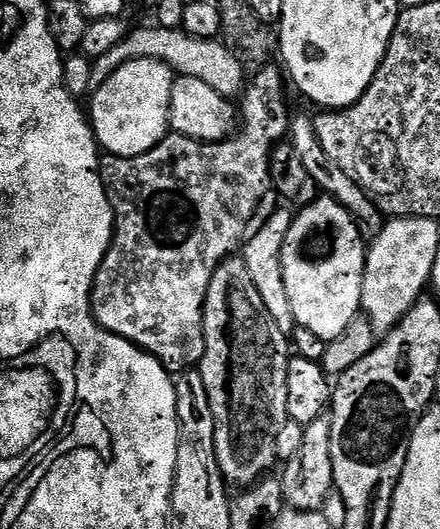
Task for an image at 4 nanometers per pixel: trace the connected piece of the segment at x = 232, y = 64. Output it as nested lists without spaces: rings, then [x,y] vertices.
[[[152,24],[152,26],[143,26],[140,30],[132,29],[114,48],[109,48],[109,52],[105,52],[105,56],[101,56],[92,61],[92,87],[98,88],[104,86],[122,66],[138,63],[138,58],[156,58],[154,60],[156,63],[171,67],[176,75],[205,80],[205,84],[209,84],[214,90],[228,96],[242,95],[243,89],[249,81],[249,74],[243,71],[245,69],[243,59],[239,57],[238,53],[232,47],[227,45],[226,41],[220,40],[219,38],[198,38],[192,34],[186,34],[182,28],[170,30],[164,26]]]

